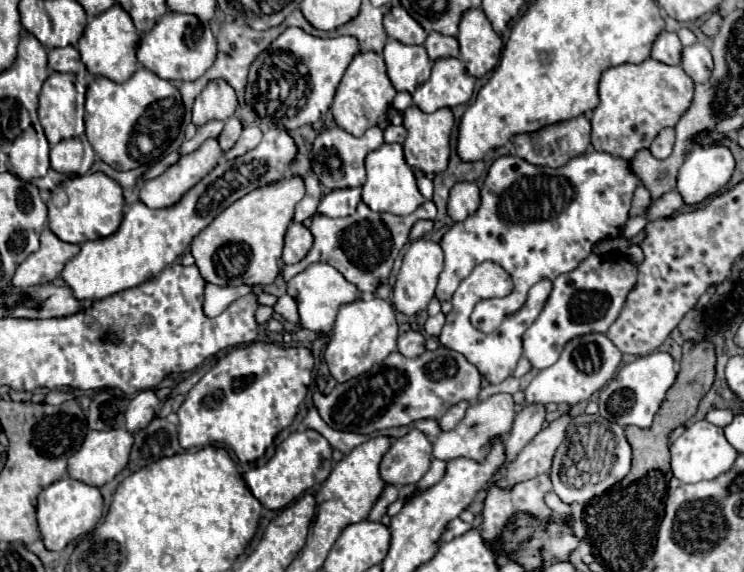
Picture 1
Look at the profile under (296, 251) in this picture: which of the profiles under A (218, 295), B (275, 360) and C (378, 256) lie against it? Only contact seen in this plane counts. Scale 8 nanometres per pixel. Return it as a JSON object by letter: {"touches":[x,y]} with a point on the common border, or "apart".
{"A":"apart","B":"apart","C":{"touches":[307,252]}}

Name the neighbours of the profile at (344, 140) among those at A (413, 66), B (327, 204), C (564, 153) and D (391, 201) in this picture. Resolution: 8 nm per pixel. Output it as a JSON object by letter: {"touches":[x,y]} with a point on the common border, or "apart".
{"A":"apart","B":{"touches":[347,187]},"C":"apart","D":{"touches":[364,163]}}

